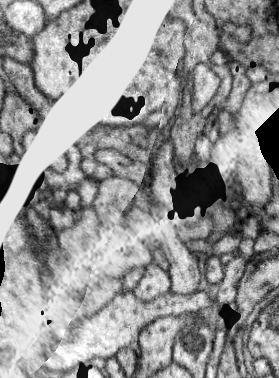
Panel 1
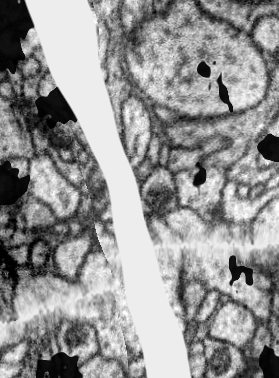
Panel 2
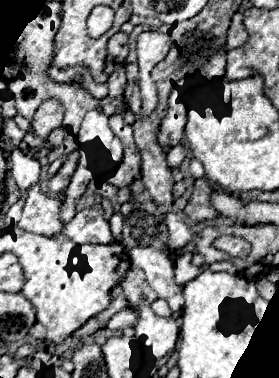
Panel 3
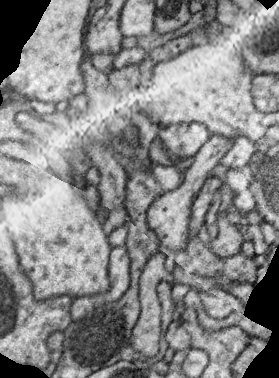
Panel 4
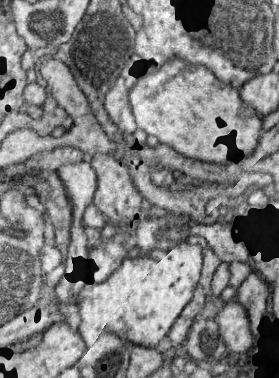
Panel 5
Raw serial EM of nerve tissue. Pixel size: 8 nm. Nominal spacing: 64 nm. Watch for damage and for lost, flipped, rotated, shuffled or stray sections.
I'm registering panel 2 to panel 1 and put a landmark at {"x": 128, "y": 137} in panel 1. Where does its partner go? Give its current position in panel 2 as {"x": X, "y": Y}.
{"x": 191, "y": 125}

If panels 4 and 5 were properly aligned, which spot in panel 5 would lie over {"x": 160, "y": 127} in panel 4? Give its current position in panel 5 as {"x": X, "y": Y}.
{"x": 134, "y": 255}

